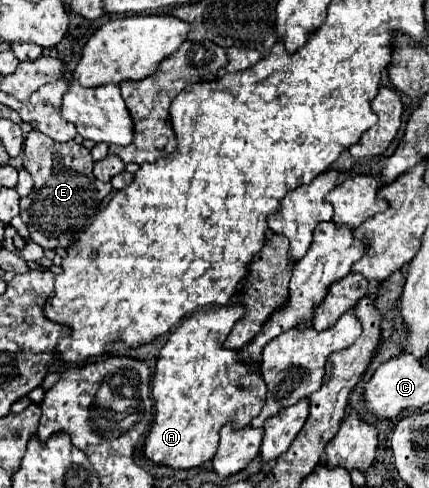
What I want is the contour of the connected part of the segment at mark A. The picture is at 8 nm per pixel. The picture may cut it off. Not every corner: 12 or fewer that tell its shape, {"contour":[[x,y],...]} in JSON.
{"contour":[[241,305],[199,309],[161,349],[141,455],[195,469],[265,383],[223,343]]}

